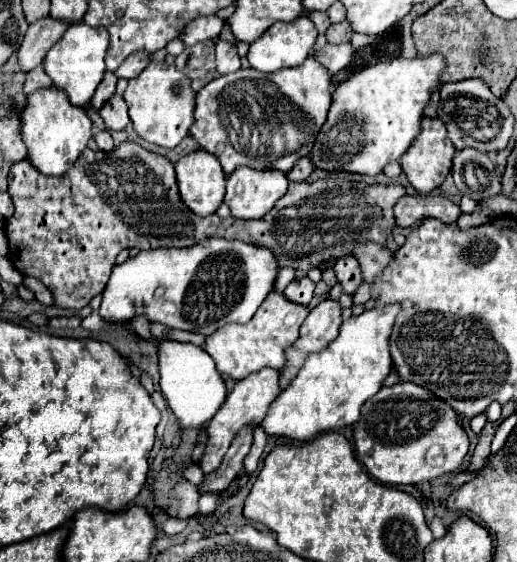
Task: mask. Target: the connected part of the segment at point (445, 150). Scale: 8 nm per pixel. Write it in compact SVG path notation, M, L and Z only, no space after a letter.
M424 117L422 119L422 131L420 131L418 139L414 139L414 143L410 145L410 149L406 149L406 155L402 155L400 165L402 165L404 175L408 177L408 183L418 193L430 193L436 187L440 187L440 183L444 181L444 177L450 173L454 153L456 153L456 149L450 143L450 139L446 137L446 125L440 119Z

